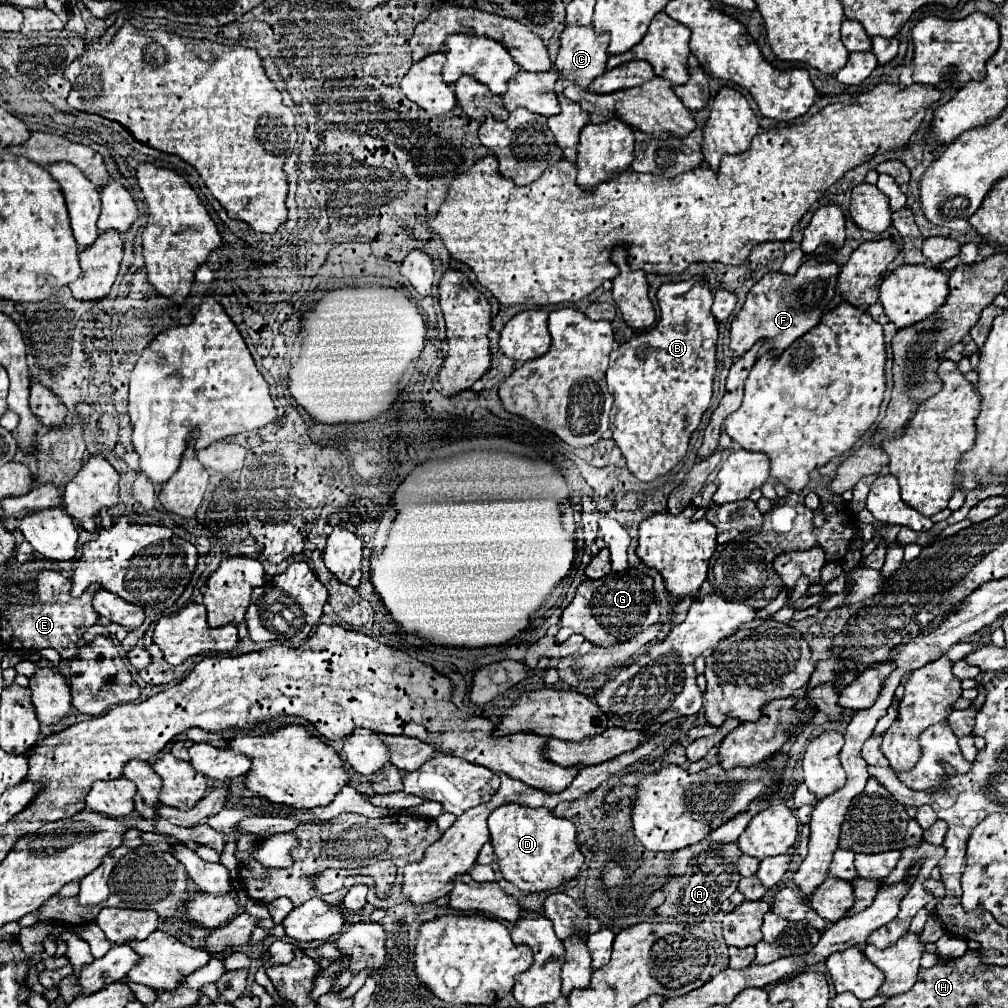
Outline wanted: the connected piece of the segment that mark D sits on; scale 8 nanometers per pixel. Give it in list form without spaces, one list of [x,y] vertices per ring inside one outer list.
[[[504,803],[488,817],[488,827],[504,879],[522,891],[556,889],[564,881],[576,877],[584,863],[574,823],[570,819],[556,817],[544,807],[532,809],[518,803]]]

